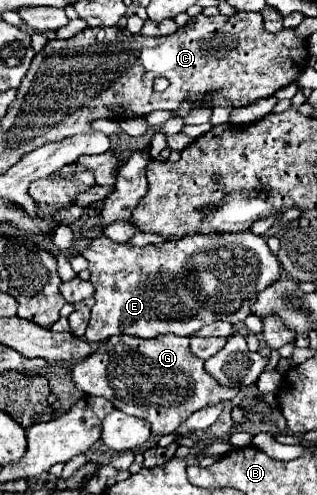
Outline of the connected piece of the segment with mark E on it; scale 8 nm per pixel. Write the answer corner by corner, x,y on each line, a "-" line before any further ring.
251,231
245,233
211,233
181,237
163,245
135,247
131,243
115,243
105,235
89,239
89,247
81,253
89,261
89,281
95,285
95,305
91,309
91,321
85,333
87,341
105,341
113,335
133,335
141,339
153,339
157,335
175,333
191,337
203,325
217,319
227,319
231,325
245,321
257,293
277,281
279,261
271,255
267,241

